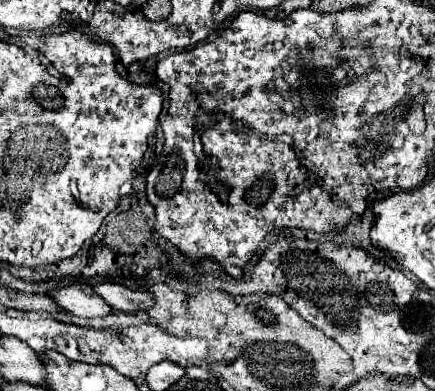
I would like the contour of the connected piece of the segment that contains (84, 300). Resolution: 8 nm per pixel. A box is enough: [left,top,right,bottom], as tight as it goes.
[53,283,113,317]

